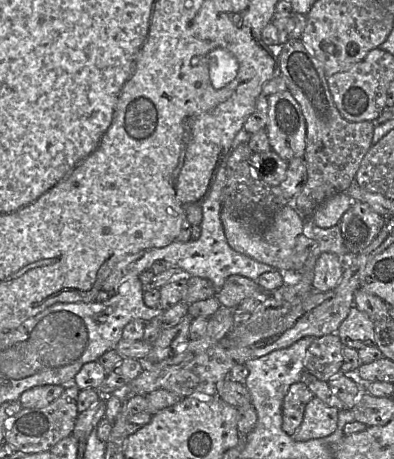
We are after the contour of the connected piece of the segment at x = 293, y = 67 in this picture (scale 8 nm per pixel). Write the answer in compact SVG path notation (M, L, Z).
M289 39L279 55L281 75L288 90L300 104L306 121L306 148L303 158L307 181L293 200L293 207L305 219L331 196L346 192L354 182L362 159L373 145L375 124L372 121L351 122L337 109L322 64L309 52L301 39Z

